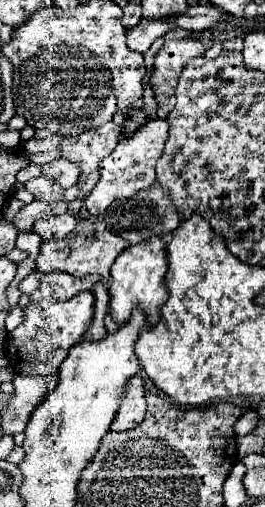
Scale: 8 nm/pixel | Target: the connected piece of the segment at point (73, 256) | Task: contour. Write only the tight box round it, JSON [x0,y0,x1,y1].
[36,218,126,278]

